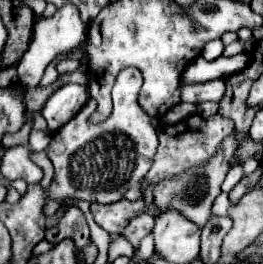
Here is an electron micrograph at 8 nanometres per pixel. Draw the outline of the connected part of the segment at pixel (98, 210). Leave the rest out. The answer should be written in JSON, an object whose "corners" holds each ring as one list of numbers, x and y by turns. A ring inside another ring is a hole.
{"corners":[[122,198,114,204,96,204,96,202,90,204,90,212,94,216,94,222,100,228,104,228,108,234,120,234,128,226,128,222,144,210,148,210,152,216,158,216,158,208,154,204,146,206,144,200,128,202,126,198]]}

